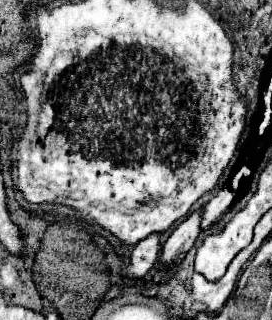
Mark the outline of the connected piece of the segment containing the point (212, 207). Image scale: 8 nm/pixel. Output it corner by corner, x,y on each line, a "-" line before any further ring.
223,187
205,207
205,213
203,213
203,221
201,221
201,229
209,229
225,211
227,207
233,203
235,199
235,193
231,187

